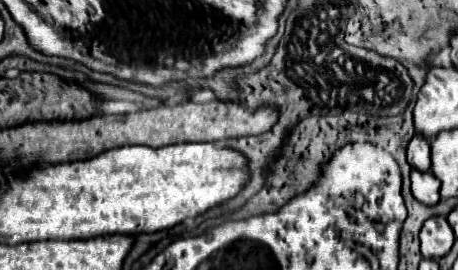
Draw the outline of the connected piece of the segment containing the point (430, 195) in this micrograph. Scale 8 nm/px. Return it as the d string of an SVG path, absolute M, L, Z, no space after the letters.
M411 172L411 192L419 202L425 206L435 206L439 204L439 180L431 172Z

